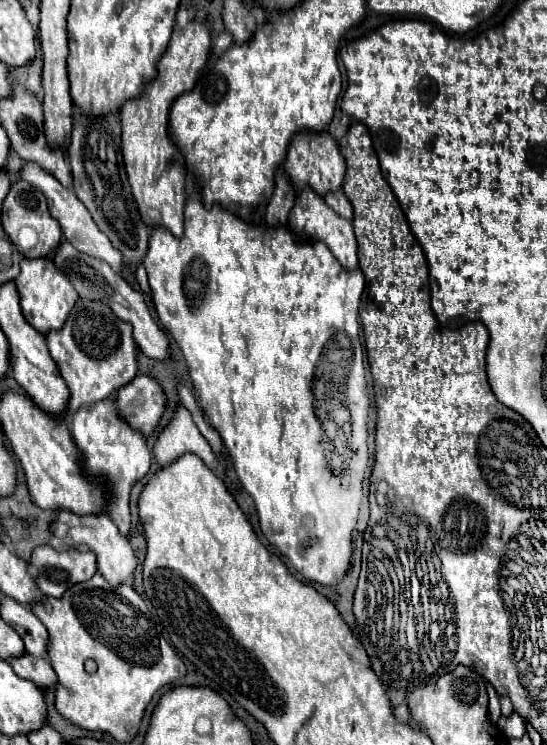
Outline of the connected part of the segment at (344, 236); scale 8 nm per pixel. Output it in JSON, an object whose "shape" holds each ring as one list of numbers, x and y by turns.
{"shape":[[303,187,303,191,297,195,295,205,291,209,291,215,289,215,289,227,301,237,311,237,311,239,319,239,319,241,327,243,327,247,339,259,339,263,343,263,343,267,347,267,347,269,357,267,357,241,353,235,353,223,339,217,325,203,323,197,315,195,315,191,311,187]]}

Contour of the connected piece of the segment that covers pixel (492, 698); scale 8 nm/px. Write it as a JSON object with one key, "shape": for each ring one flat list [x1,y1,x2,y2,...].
{"shape":[[487,683,487,691,489,691,489,715,491,715,491,721,497,723,499,717,501,717,501,707,499,707,499,695,497,691,493,689,491,683]]}

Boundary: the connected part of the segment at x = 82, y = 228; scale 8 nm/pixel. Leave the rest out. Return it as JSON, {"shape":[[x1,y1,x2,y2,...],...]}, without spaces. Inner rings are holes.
{"shape":[[31,161,25,163,25,167,23,167,23,171,21,171,21,179,29,181,33,187,39,187,39,189,43,191,43,195,47,197,47,203,49,203,49,213,51,213,51,217,59,221,65,239,67,239,69,243,73,243,73,247,75,247,77,251,83,251,83,253,89,255,89,257,107,261,107,263,113,267,115,273,119,273,119,271,125,267,123,255,111,245,109,237,99,231,99,227,95,225,91,213,85,209,85,205,79,201,79,197,77,197,71,189,61,187,61,183,59,183,51,173,43,171,37,163,31,163]]}

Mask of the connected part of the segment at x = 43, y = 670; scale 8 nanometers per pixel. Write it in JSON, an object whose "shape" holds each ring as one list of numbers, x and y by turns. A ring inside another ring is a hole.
{"shape":[[25,653,23,657,17,657,11,661,11,667,13,671,23,677,23,679,29,679,33,683,37,683,39,687,47,689,47,687,53,687,57,683,57,675,55,671,51,669,51,663,43,657,33,657,29,653]]}

